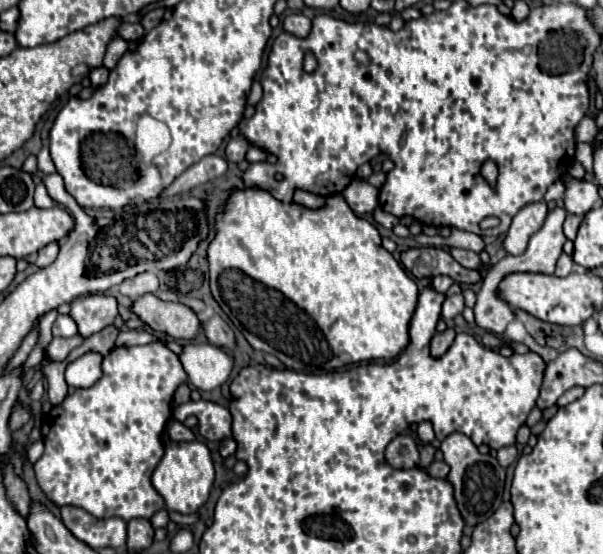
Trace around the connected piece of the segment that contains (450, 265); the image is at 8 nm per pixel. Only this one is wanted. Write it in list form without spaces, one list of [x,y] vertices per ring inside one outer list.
[[[410,248],[400,254],[402,266],[414,278],[434,278],[440,274],[452,276],[460,284],[476,284],[480,280],[478,270],[468,270],[460,266],[446,250],[442,248]]]

